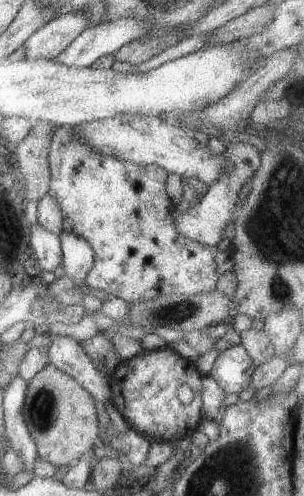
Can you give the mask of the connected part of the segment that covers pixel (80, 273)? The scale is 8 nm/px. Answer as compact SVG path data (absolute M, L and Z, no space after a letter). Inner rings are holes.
M63 230L60 234L65 276L69 276L76 286L82 285L94 266L94 248L74 232Z

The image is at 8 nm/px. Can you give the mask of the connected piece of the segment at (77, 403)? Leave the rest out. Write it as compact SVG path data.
M48 365L28 381L26 394L23 419L42 460L59 469L75 464L94 446L99 436L97 400L72 376Z

